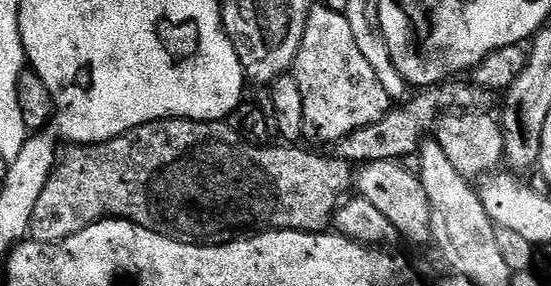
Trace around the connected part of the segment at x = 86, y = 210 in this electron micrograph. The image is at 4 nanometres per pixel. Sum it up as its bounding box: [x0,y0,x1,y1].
[29,120,353,244]

